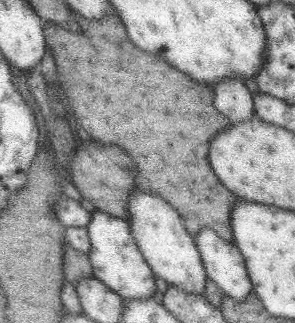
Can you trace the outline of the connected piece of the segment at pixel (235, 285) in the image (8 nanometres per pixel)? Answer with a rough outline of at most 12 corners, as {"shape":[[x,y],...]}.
{"shape":[[194,239],[208,278],[245,300],[254,286],[236,242]]}

